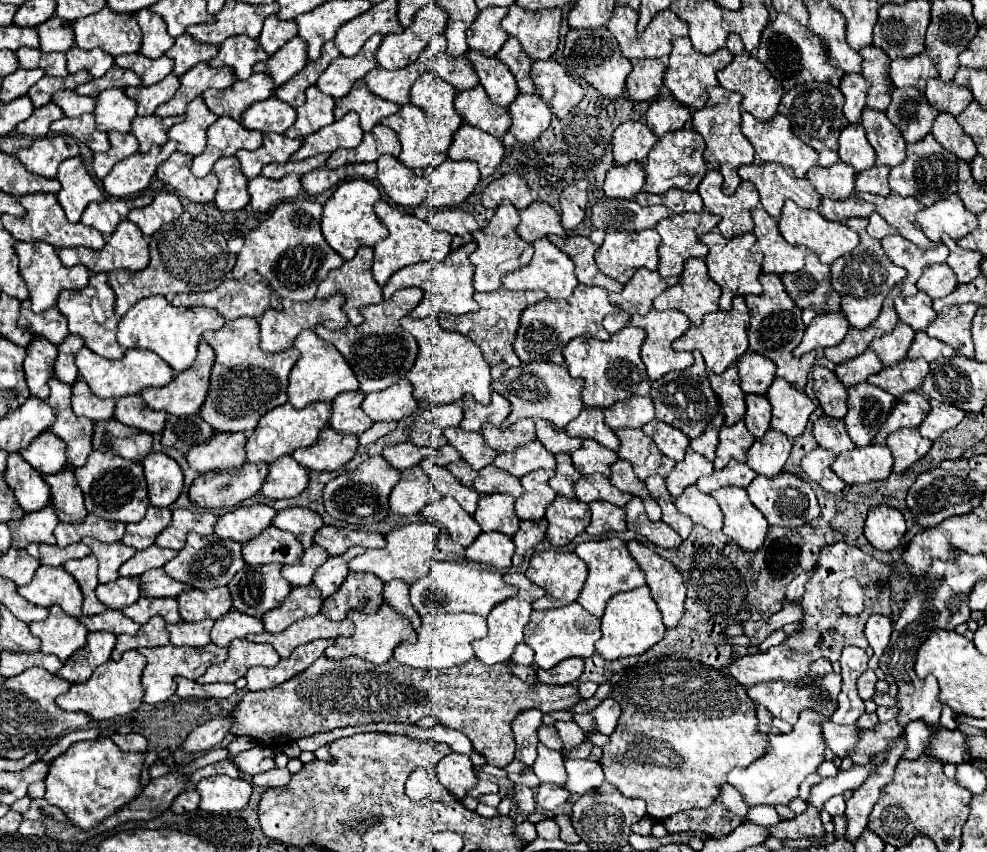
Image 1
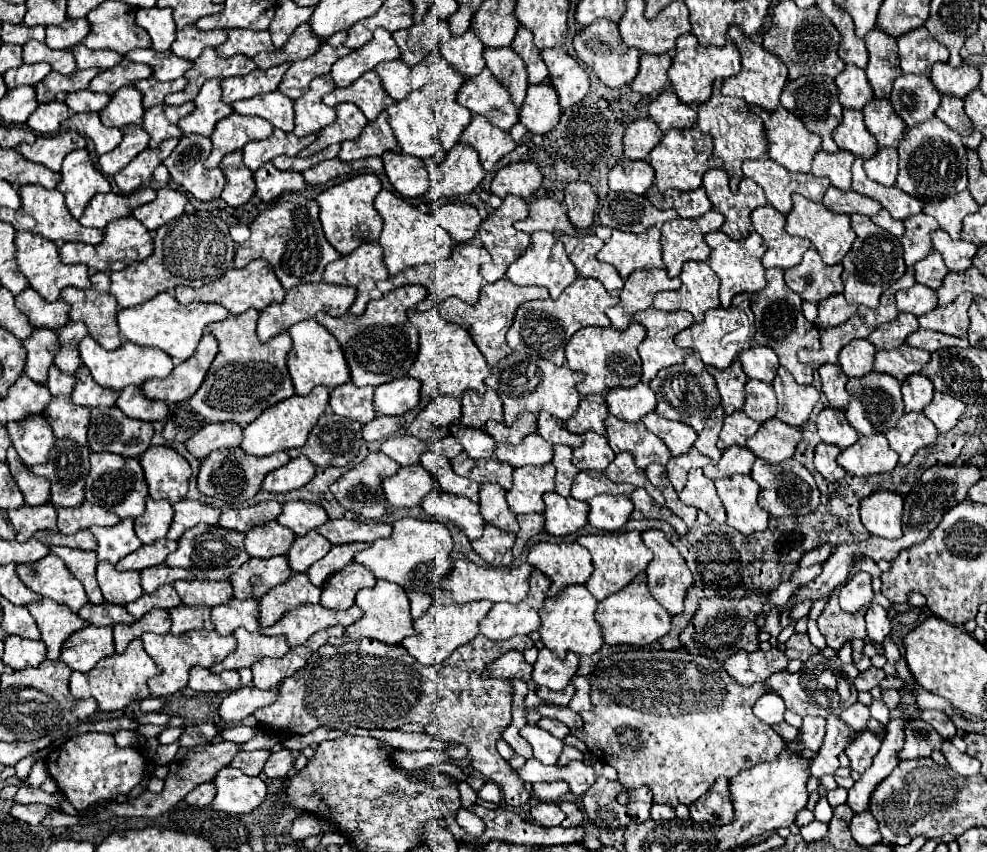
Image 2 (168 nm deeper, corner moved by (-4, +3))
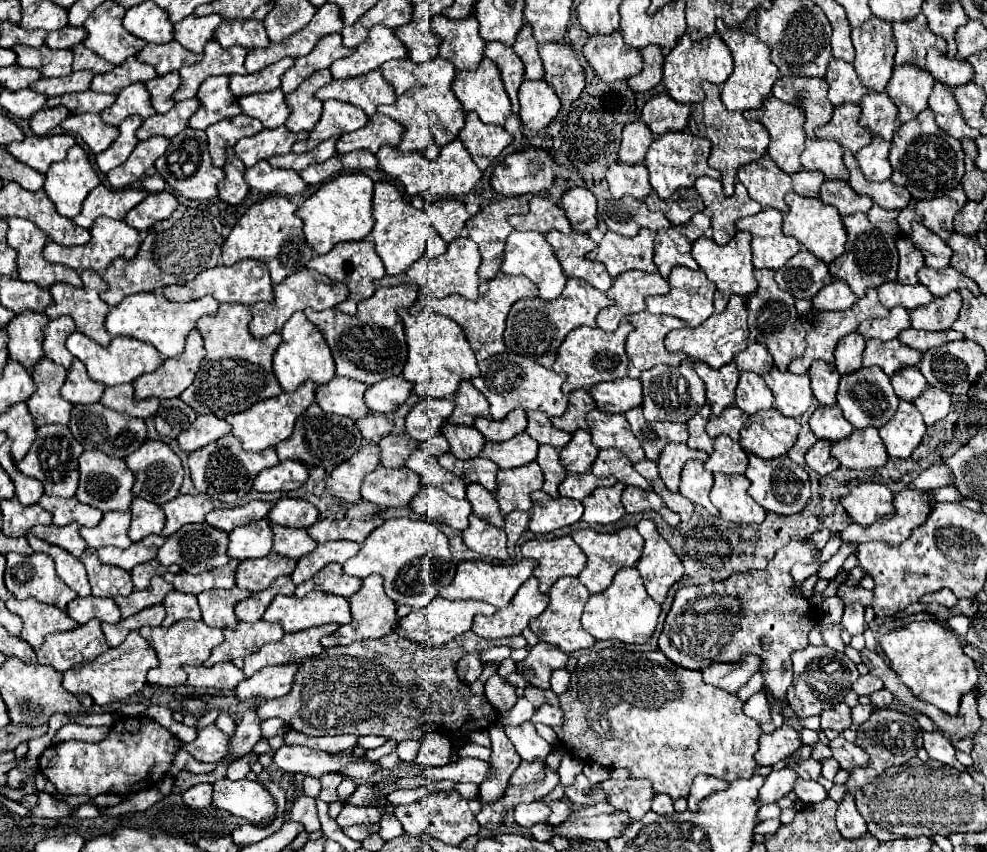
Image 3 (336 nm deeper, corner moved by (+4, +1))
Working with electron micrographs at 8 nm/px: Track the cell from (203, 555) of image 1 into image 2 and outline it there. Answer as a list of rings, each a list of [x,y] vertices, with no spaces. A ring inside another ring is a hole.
[[[195,525],[193,529],[185,531],[183,537],[179,539],[179,547],[175,553],[171,553],[165,561],[165,565],[169,567],[183,567],[183,569],[191,569],[195,579],[201,581],[225,581],[229,579],[245,561],[249,559],[249,553],[245,551],[243,545],[243,533],[239,531],[227,531],[219,525]]]

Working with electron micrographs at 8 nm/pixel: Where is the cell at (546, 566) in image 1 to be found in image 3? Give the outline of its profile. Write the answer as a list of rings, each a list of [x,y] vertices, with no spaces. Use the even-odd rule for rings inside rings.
[[[569,535],[547,541],[525,541],[521,551],[523,557],[537,561],[535,577],[539,579],[541,593],[547,593],[559,577],[577,577],[585,569],[585,553]]]

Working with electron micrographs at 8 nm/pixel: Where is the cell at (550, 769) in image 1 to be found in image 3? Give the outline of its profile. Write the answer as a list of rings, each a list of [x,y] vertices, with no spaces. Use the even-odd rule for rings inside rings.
[[[531,721],[517,725],[517,727],[505,727],[505,733],[511,739],[511,743],[515,745],[515,749],[523,761],[529,761],[529,763],[535,759],[545,761],[547,755],[553,751],[553,747],[537,733],[537,729]]]

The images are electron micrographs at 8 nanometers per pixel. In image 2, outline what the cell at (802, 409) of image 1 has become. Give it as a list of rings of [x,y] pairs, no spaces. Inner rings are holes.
[[[783,367],[777,369],[777,377],[773,379],[773,389],[779,401],[777,419],[801,427],[809,419],[819,399],[817,389],[813,385],[799,385],[793,379],[793,375]]]

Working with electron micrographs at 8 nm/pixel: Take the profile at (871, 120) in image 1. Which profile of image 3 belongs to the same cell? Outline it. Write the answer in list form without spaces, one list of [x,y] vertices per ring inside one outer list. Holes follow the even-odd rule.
[[[869,91],[867,95],[863,95],[859,105],[861,105],[861,117],[859,117],[861,127],[869,129],[871,135],[879,135],[881,139],[891,141],[901,123],[899,117],[895,115],[891,99],[887,99],[887,93]]]

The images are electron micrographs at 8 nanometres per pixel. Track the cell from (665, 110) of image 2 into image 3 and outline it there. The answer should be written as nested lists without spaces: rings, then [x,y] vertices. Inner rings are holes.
[[[667,93],[653,95],[643,107],[643,121],[655,135],[683,131],[689,119],[689,105],[673,101]]]

